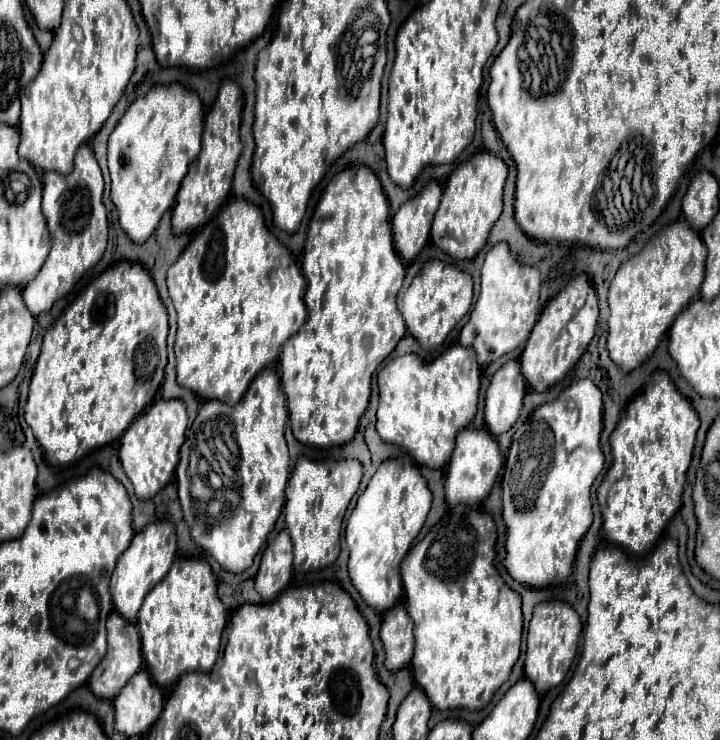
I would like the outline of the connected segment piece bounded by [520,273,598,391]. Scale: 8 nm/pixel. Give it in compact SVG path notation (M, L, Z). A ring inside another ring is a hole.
M580 273L556 297L548 301L530 333L530 339L520 357L522 373L530 383L530 387L536 391L546 391L550 385L562 381L566 373L584 355L588 343L596 333L596 325L598 325L598 297L590 283L590 277L586 273Z

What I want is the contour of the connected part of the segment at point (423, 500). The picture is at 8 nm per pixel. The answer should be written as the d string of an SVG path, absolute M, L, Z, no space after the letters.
M402 455L386 459L378 467L366 491L358 497L358 503L346 523L346 545L350 551L348 561L350 579L364 597L364 601L380 613L396 605L398 599L402 597L398 565L412 547L416 535L420 533L430 503L432 493L428 489L426 479L414 465L412 457Z

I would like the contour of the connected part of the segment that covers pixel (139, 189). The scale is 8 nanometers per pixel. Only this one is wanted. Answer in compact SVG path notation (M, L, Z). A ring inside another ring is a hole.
M180 83L154 85L146 97L136 99L108 139L108 169L112 179L112 203L118 209L120 227L134 243L144 243L162 215L172 209L190 161L200 153L204 111L200 97Z

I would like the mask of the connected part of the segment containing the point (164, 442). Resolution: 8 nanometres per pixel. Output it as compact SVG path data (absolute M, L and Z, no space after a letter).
M158 399L124 431L120 439L120 461L140 499L154 497L172 479L178 449L184 443L186 425L188 415L182 399Z

